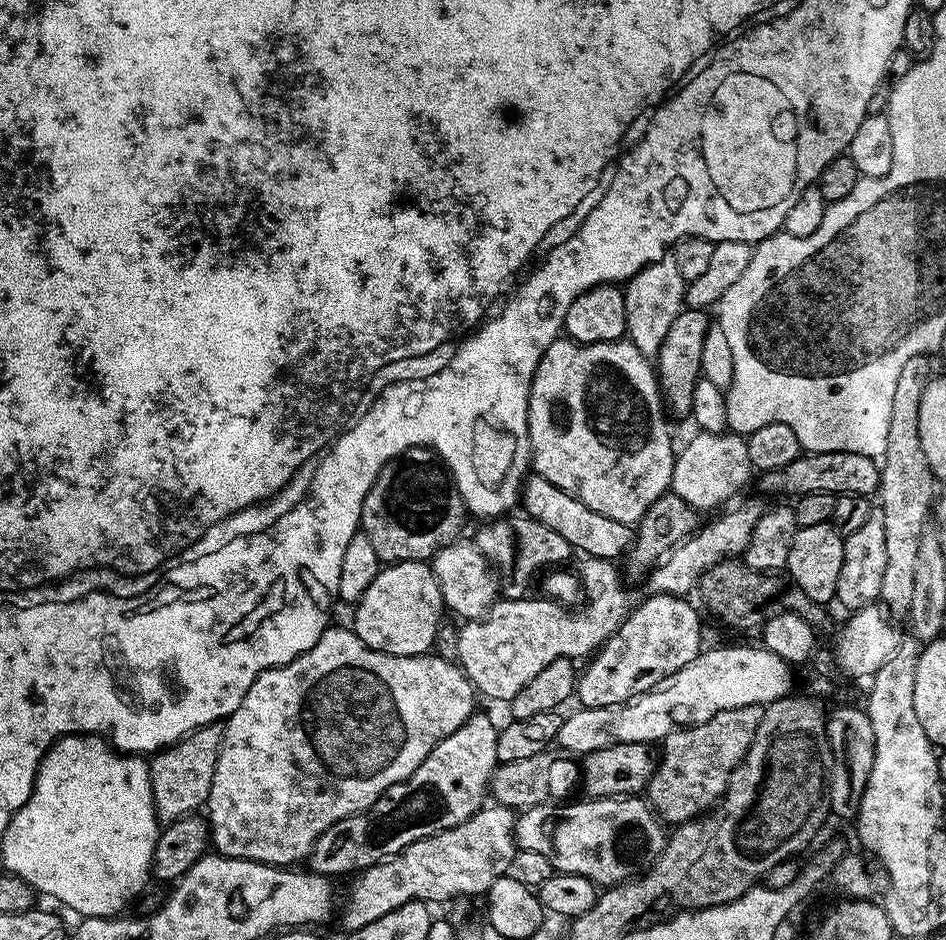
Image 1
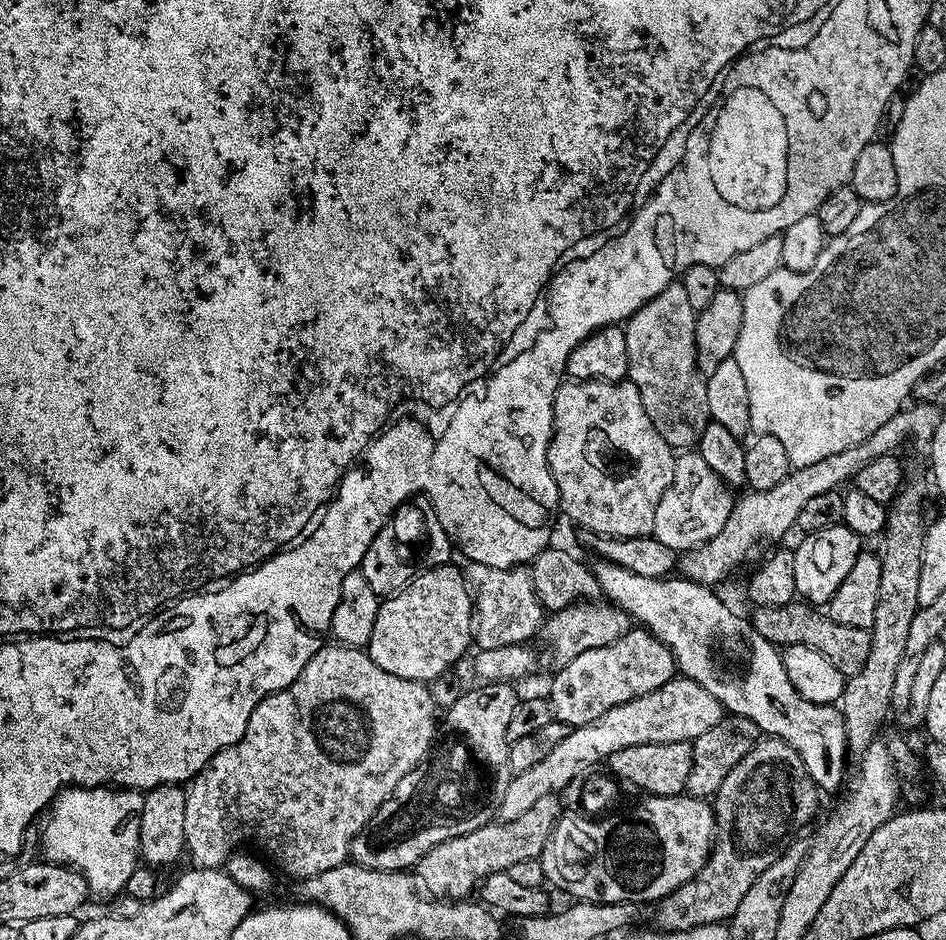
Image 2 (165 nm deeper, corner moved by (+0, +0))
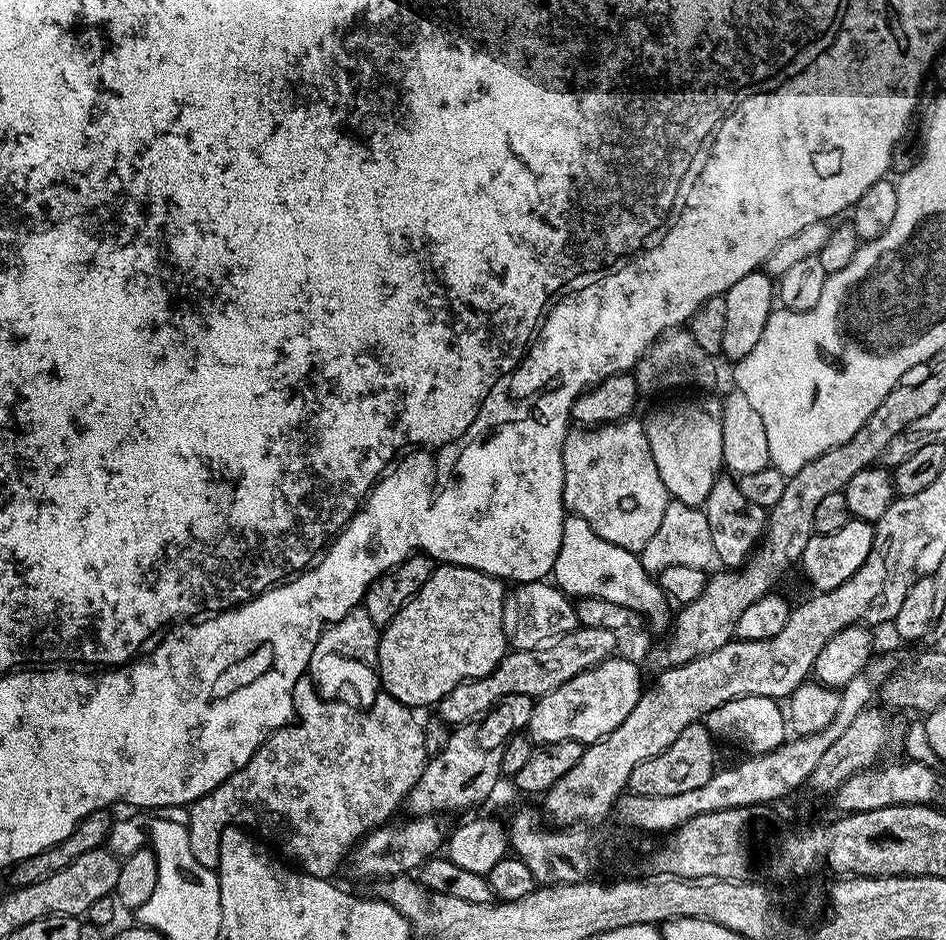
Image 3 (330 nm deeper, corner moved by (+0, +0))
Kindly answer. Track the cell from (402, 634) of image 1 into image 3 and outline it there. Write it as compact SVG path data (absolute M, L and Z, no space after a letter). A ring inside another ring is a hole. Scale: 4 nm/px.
M441 563L439 566L433 567L430 578L426 578L426 586L422 586L422 590L418 590L418 594L414 594L414 598L410 598L410 602L406 602L406 606L402 606L398 610L398 614L394 614L392 621L380 633L376 666L380 670L380 682L383 691L398 702L405 704L407 708L421 710L420 708L426 707L427 704L432 704L432 706L439 705L440 700L446 698L446 694L450 694L450 690L454 690L454 686L458 686L467 680L477 680L486 674L490 674L490 670L494 670L498 666L498 662L502 662L502 658L510 648L508 636L504 630L504 612L506 609L504 588L506 588L505 581L485 572L467 568L461 564Z

